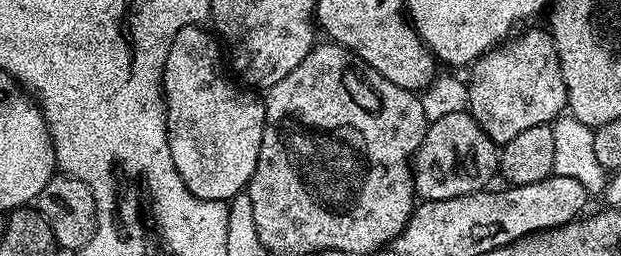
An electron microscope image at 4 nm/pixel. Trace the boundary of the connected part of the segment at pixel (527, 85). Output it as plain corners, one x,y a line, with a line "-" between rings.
543,28
521,33
477,58
466,78
471,118
500,147
529,127
551,125
567,109
567,88
550,32

